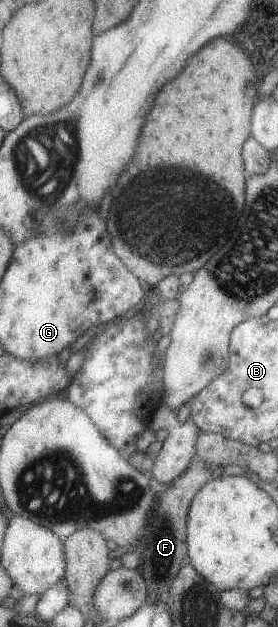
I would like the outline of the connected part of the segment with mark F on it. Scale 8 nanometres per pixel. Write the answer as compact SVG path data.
M194 459L188 469L174 480L174 484L156 495L147 525L143 529L143 545L138 551L139 570L145 581L148 602L164 603L169 589L182 565L189 563L186 545L186 515L194 494L213 478L213 472L202 460Z

